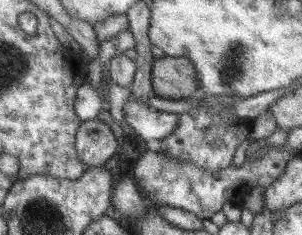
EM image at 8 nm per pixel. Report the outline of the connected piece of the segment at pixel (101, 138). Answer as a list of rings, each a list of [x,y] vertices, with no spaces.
[[[97,118],[79,124],[74,143],[85,169],[101,166],[110,156],[116,154],[116,141],[109,126]]]

